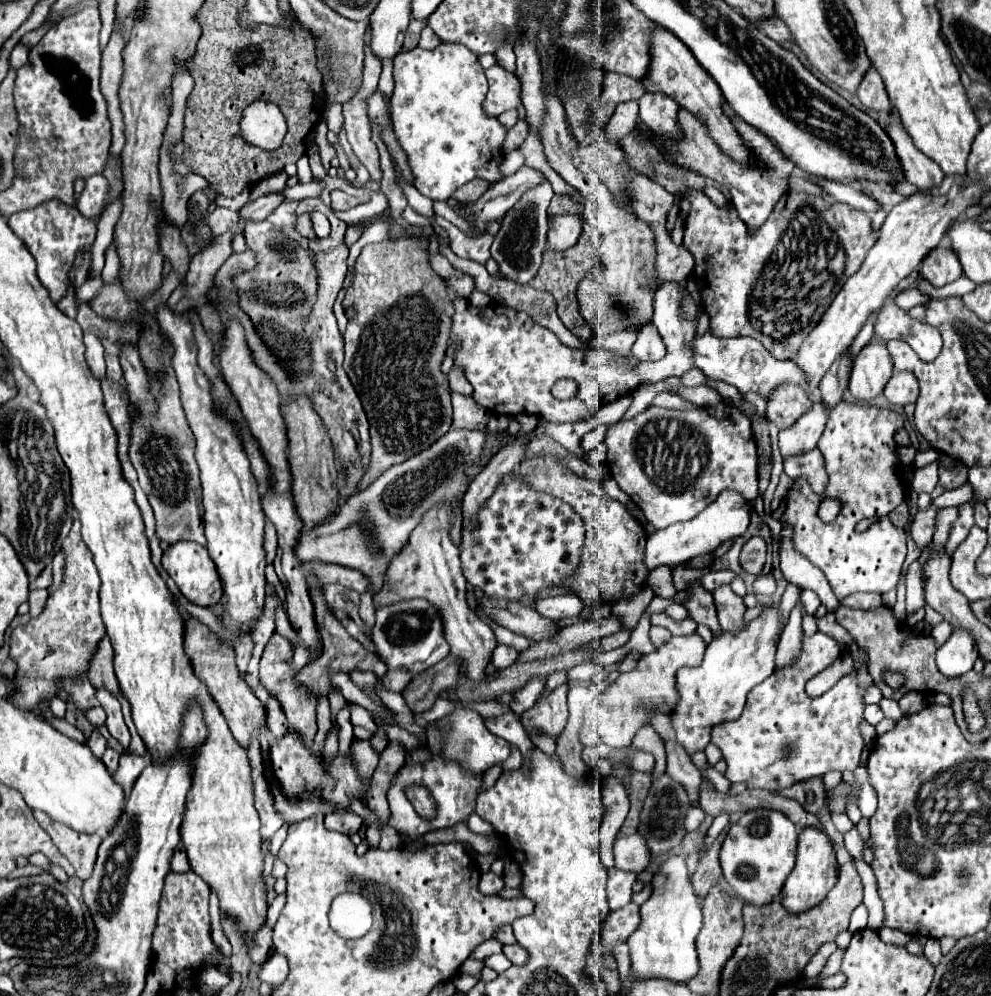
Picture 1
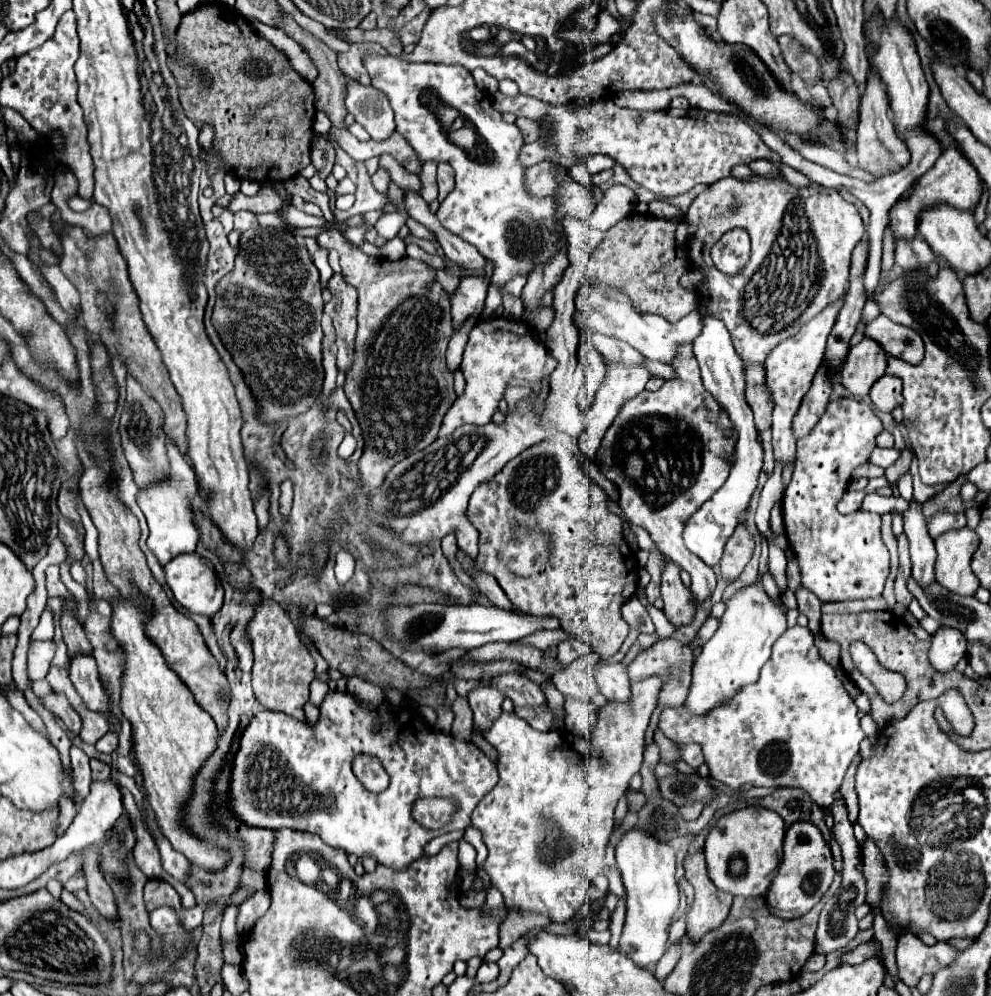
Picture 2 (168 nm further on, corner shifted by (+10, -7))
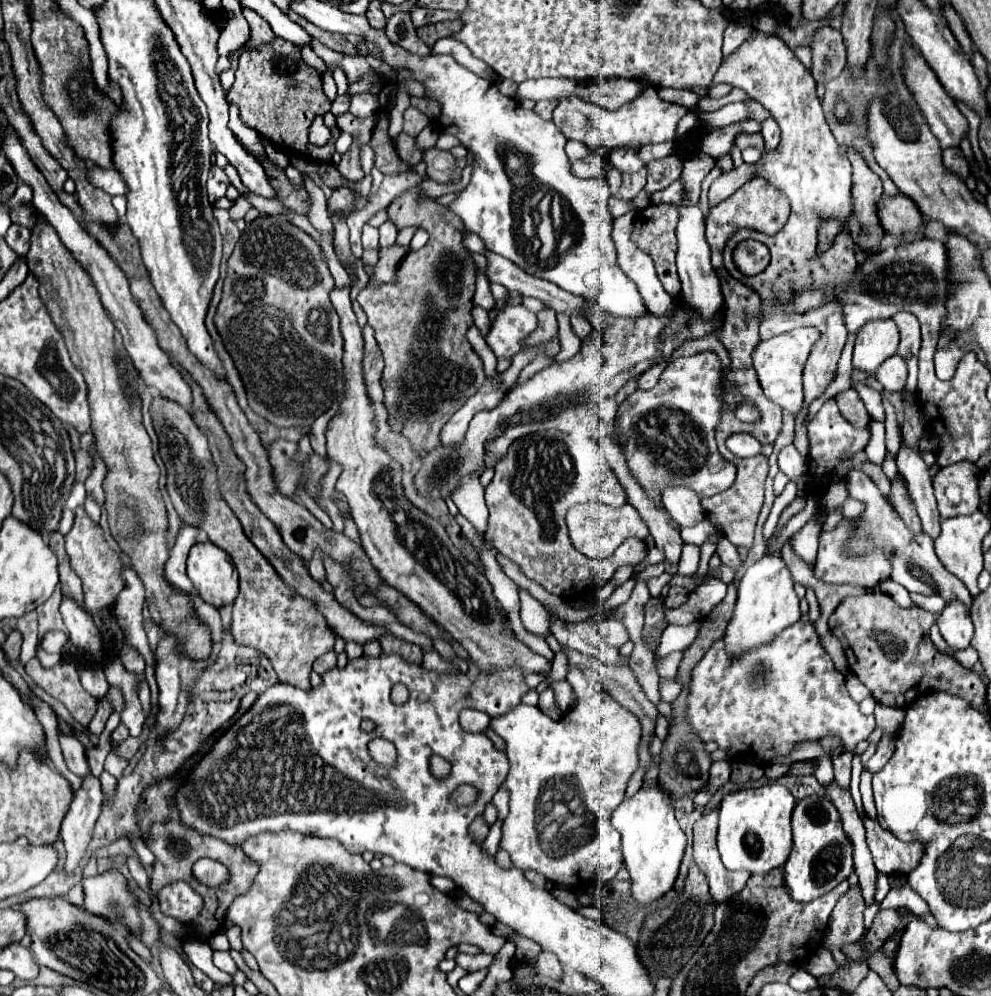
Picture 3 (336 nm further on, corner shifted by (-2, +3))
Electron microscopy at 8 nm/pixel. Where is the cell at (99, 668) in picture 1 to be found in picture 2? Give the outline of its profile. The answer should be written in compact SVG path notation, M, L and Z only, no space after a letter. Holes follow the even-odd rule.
M64 613L60 625L62 625L62 633L64 633L64 643L66 643L70 655L74 655L74 653L90 653L92 655L94 649L92 649L90 641L86 639L84 629L74 621L72 613Z

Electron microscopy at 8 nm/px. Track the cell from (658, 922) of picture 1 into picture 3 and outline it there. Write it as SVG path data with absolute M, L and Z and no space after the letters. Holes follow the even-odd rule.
M658 783L642 785L636 795L630 799L624 797L614 809L612 827L622 837L622 857L630 873L632 895L642 905L658 903L672 889L686 847L686 835L674 817L674 799L670 799Z

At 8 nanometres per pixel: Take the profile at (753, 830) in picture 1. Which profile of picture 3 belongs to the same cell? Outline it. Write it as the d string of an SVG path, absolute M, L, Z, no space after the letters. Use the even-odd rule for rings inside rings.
M762 785L724 795L720 805L718 851L726 869L744 869L750 873L768 873L782 867L792 849L790 815L796 805L792 793L782 785Z

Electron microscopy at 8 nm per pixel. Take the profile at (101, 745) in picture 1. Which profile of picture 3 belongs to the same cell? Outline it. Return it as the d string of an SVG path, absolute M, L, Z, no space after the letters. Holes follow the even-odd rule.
M92 775L84 779L82 789L76 793L70 811L66 813L62 821L62 837L66 845L66 863L64 863L64 873L72 875L74 869L80 865L80 859L86 853L86 847L92 839L94 825L100 817L102 809L102 791L100 791L100 781Z

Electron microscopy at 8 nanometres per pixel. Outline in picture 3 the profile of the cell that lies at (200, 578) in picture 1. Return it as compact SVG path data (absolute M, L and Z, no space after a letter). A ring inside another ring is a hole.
M196 543L188 555L188 575L200 597L214 605L230 605L238 595L238 577L234 579L234 563L226 551L214 543Z

